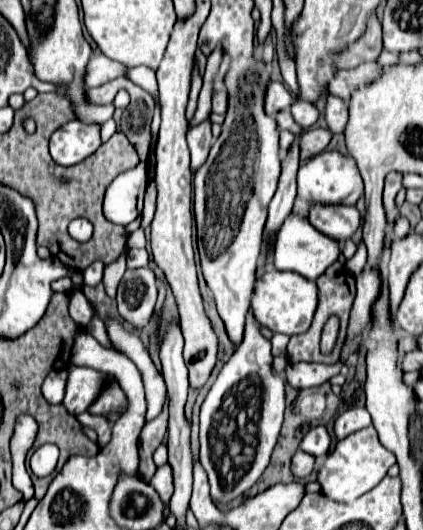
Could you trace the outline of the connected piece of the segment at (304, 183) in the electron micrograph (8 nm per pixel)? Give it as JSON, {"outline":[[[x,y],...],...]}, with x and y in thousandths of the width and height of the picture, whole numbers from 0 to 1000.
{"outline":[[[764,285],[707,315],[707,349],[702,372],[693,383],[693,406],[726,409],[740,387],[839,387],[858,368],[858,342],[844,326],[835,296],[806,292],[797,285]]]}

